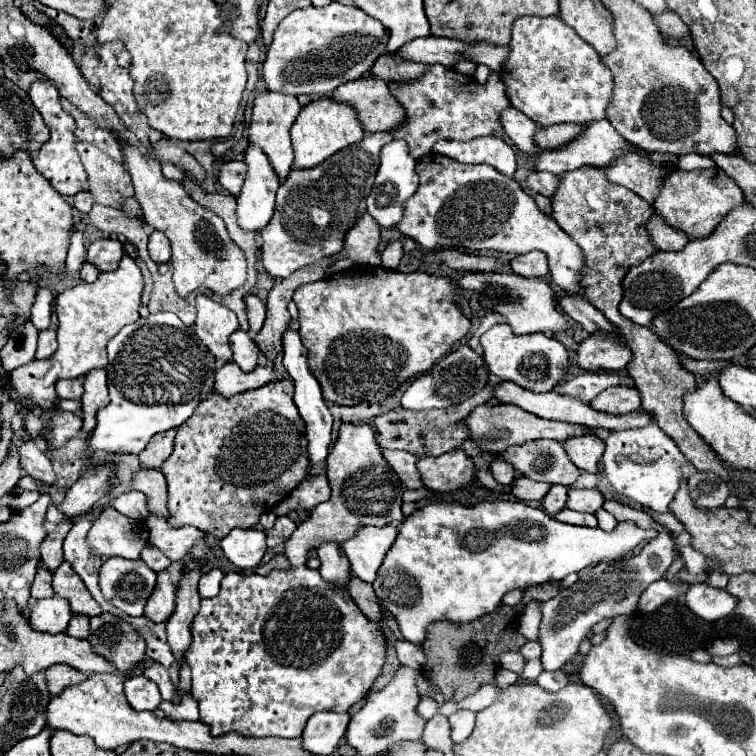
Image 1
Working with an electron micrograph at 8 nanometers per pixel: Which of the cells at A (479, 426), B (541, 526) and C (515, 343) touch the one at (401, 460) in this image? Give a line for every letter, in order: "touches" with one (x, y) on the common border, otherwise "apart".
A: apart
B: apart
C: apart

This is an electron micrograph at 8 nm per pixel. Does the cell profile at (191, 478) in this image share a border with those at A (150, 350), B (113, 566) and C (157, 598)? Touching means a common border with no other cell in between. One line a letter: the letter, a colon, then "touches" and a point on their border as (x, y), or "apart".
A: touches (194, 410)
B: apart
C: apart

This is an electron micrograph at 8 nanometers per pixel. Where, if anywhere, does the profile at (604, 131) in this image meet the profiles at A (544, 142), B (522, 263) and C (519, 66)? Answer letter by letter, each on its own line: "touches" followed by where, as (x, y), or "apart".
A: touches (564, 144)
B: apart
C: touches (592, 120)

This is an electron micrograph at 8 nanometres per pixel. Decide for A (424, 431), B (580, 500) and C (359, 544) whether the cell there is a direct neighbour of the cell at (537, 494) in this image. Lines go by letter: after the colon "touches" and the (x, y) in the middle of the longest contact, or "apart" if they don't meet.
A: apart
B: apart
C: apart

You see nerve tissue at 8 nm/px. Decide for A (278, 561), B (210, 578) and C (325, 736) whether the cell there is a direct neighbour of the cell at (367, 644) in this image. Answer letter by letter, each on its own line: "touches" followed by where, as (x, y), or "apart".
A: touches (280, 570)
B: touches (218, 590)
C: touches (317, 712)

